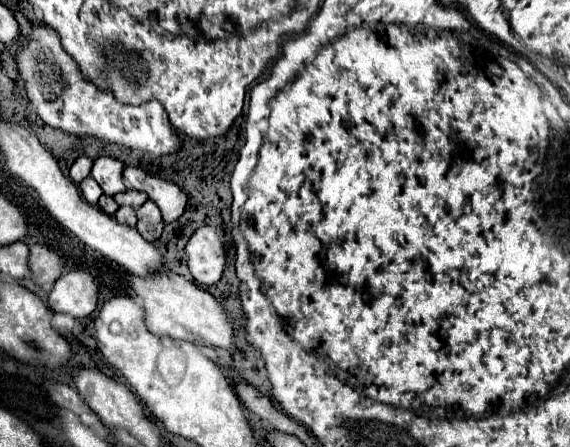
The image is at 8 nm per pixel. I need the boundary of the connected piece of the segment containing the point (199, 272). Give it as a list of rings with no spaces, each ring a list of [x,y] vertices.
[[[212,226],[198,228],[192,234],[190,242],[186,244],[186,256],[188,268],[198,284],[210,286],[220,280],[226,264],[226,248],[216,228]]]

